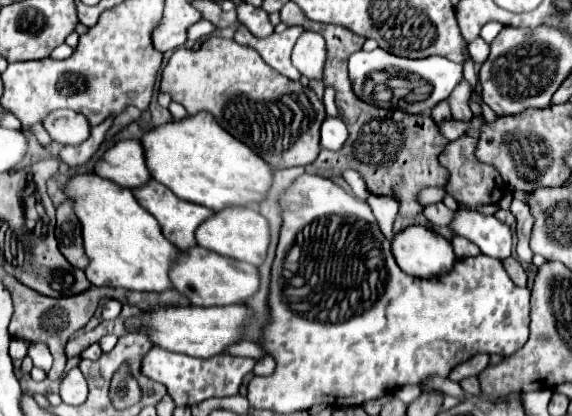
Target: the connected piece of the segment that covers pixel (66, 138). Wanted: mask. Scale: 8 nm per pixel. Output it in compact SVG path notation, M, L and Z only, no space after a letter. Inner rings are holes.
M54 110L46 122L46 132L54 142L60 142L64 146L76 146L90 138L92 126L84 114L78 114L74 110Z

